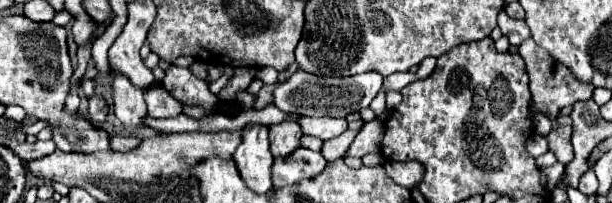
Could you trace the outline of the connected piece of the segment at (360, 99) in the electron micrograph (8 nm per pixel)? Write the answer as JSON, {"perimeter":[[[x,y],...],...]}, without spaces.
{"perimeter":[[[298,69],[288,81],[274,87],[274,105],[286,113],[296,113],[304,117],[346,117],[348,113],[356,113],[362,107],[368,107],[380,91],[382,81],[382,75],[372,71],[352,77],[322,77]]]}

